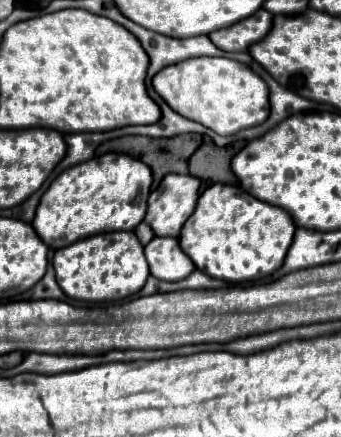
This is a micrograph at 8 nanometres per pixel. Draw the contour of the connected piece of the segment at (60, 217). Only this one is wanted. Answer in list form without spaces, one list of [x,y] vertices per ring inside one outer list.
[[[104,154],[100,156],[100,160],[96,162],[96,158],[82,162],[74,168],[64,170],[52,184],[50,188],[42,194],[40,204],[36,208],[36,216],[34,216],[34,230],[38,232],[38,236],[42,238],[42,242],[46,246],[50,246],[52,250],[60,250],[66,248],[68,244],[74,244],[82,238],[94,236],[94,234],[102,234],[102,232],[112,232],[112,230],[134,230],[146,214],[146,200],[150,194],[150,186],[152,186],[152,172],[150,168],[126,154]]]

